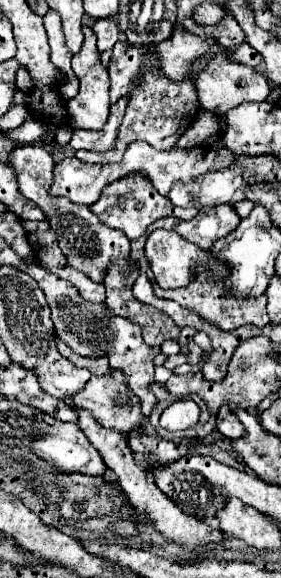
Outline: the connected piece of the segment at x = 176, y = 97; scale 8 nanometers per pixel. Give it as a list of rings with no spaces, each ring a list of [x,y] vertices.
[[[151,56],[151,60],[145,62],[143,68],[143,78],[141,78],[141,86],[133,88],[129,94],[129,106],[125,112],[125,118],[121,122],[119,128],[119,136],[117,136],[117,144],[115,150],[105,152],[105,162],[119,162],[127,150],[127,146],[135,140],[145,140],[151,146],[155,146],[157,150],[169,150],[177,144],[177,138],[181,138],[181,134],[193,124],[193,118],[199,112],[199,100],[197,100],[197,90],[195,86],[185,80],[185,82],[171,82],[169,78],[161,76],[157,60]]]

